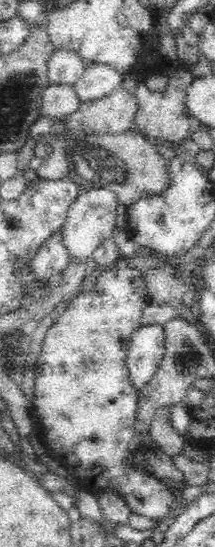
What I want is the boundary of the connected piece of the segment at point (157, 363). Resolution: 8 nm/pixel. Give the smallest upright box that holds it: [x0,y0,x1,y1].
[127,323,167,387]

